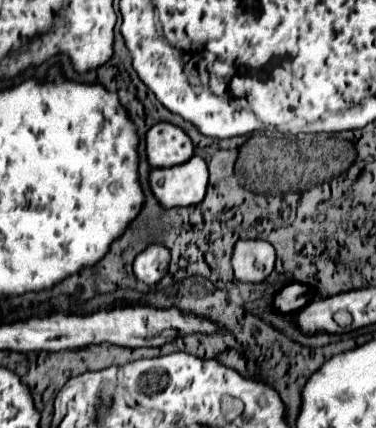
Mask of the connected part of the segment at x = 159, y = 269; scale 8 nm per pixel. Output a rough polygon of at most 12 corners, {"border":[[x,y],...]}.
{"border":[[150,245],[134,261],[138,281],[154,287],[166,273],[170,251]]}

